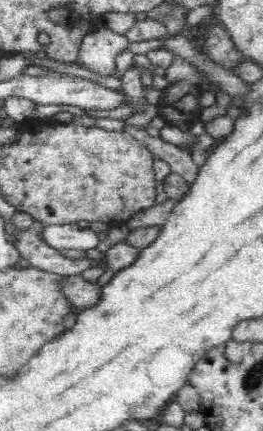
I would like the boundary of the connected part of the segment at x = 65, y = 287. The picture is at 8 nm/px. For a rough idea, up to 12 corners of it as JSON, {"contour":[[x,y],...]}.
{"contour":[[80,275],[57,285],[77,311],[100,299],[101,287]]}

